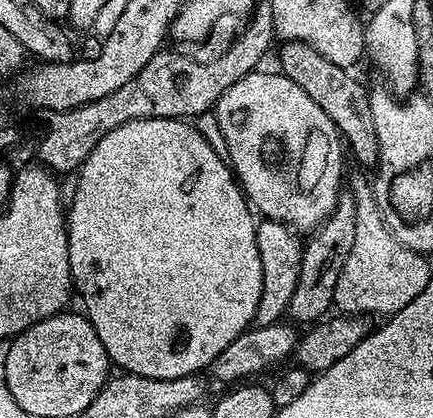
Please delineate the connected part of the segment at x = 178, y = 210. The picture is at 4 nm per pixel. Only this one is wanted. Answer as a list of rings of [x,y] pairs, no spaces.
[[[155,116],[155,117],[154,117],[154,118],[153,118],[153,119],[152,119],[152,120],[135,120],[135,121],[134,121],[134,122],[126,122],[126,123],[125,123],[125,124],[123,124],[123,125],[122,125],[122,126],[118,126],[118,130],[110,130],[110,134],[106,134],[106,138],[102,138],[102,142],[98,142],[98,146],[94,146],[94,150],[90,150],[90,158],[86,158],[86,162],[85,162],[85,163],[84,163],[84,165],[83,165],[83,166],[82,166],[82,167],[80,167],[80,168],[79,168],[79,170],[78,170],[78,175],[77,175],[77,176],[76,176],[76,177],[75,177],[75,179],[76,179],[76,178],[77,178],[77,180],[76,180],[76,193],[74,193],[74,194],[73,194],[73,196],[72,196],[72,204],[71,204],[71,200],[70,200],[70,207],[69,207],[69,208],[68,208],[68,209],[67,209],[67,212],[66,212],[66,223],[67,223],[67,225],[68,225],[68,249],[69,249],[69,250],[70,250],[70,270],[71,270],[71,271],[72,271],[72,282],[73,282],[73,285],[74,285],[74,288],[75,288],[75,291],[76,291],[76,292],[77,292],[77,293],[78,293],[78,292],[79,292],[79,291],[80,291],[80,296],[81,296],[81,298],[82,298],[82,299],[84,299],[84,308],[85,308],[85,309],[84,309],[84,308],[83,308],[83,311],[84,311],[84,312],[85,312],[85,313],[86,313],[86,315],[87,315],[87,318],[88,318],[88,321],[90,321],[90,322],[91,322],[91,324],[92,324],[92,325],[93,325],[93,326],[94,326],[94,330],[95,330],[95,331],[96,331],[96,333],[97,333],[97,334],[98,334],[98,338],[102,338],[102,346],[106,346],[106,354],[107,354],[107,355],[108,355],[108,358],[109,358],[109,361],[111,361],[111,363],[112,363],[112,364],[113,364],[113,365],[115,365],[115,367],[116,367],[116,364],[117,364],[117,366],[118,366],[118,367],[120,367],[120,368],[117,368],[117,369],[120,369],[120,370],[123,370],[123,371],[124,371],[124,372],[125,372],[125,373],[128,373],[128,374],[131,374],[131,375],[133,375],[133,376],[145,376],[145,377],[146,377],[146,378],[154,378],[154,379],[155,379],[155,380],[173,380],[173,379],[174,379],[174,378],[182,378],[182,377],[183,377],[183,376],[194,376],[194,375],[197,375],[197,374],[200,374],[200,373],[203,373],[203,372],[204,372],[204,371],[205,371],[205,369],[207,369],[207,368],[208,368],[208,367],[209,367],[209,366],[210,366],[210,365],[212,365],[212,363],[213,363],[213,362],[214,362],[214,358],[218,358],[218,354],[222,354],[222,350],[226,350],[226,346],[230,346],[230,342],[234,342],[234,338],[238,338],[238,337],[239,337],[239,336],[241,336],[241,334],[243,334],[243,333],[244,333],[244,332],[247,332],[247,331],[248,331],[248,329],[249,329],[249,327],[250,327],[250,325],[251,325],[251,324],[252,324],[252,323],[253,323],[253,320],[254,320],[254,318],[255,318],[255,311],[256,311],[256,309],[257,309],[257,307],[258,307],[258,300],[259,300],[259,298],[260,298],[260,295],[261,295],[261,291],[262,291],[262,263],[260,263],[260,262],[259,262],[259,254],[258,254],[258,247],[256,247],[256,246],[255,246],[255,232],[256,232],[256,225],[257,225],[257,221],[256,221],[256,220],[255,220],[255,219],[253,219],[253,220],[252,220],[252,216],[253,216],[253,217],[254,217],[254,212],[253,212],[253,209],[252,209],[252,208],[251,208],[251,207],[250,207],[250,205],[249,205],[249,202],[248,202],[248,198],[247,198],[247,196],[245,196],[245,195],[244,195],[244,190],[243,190],[243,188],[241,188],[241,187],[240,187],[240,185],[239,185],[239,183],[238,183],[238,181],[237,181],[237,179],[236,179],[236,177],[235,177],[235,175],[234,175],[234,173],[233,173],[233,171],[232,171],[232,169],[231,169],[231,167],[229,167],[229,165],[228,165],[228,164],[227,164],[227,163],[226,163],[226,160],[225,160],[225,159],[224,159],[224,158],[222,158],[222,157],[219,157],[219,156],[218,156],[218,154],[216,154],[216,153],[215,153],[215,152],[214,152],[214,149],[213,149],[213,147],[212,147],[212,146],[210,146],[210,144],[209,144],[209,142],[206,142],[206,138],[204,138],[204,137],[203,137],[203,136],[202,136],[202,134],[200,134],[200,133],[199,133],[199,131],[198,131],[198,129],[196,129],[196,126],[195,126],[195,123],[192,123],[192,122],[189,122],[189,121],[188,121],[188,120],[163,120],[163,119],[162,119],[162,118],[158,118],[158,117],[157,117],[157,116]]]

